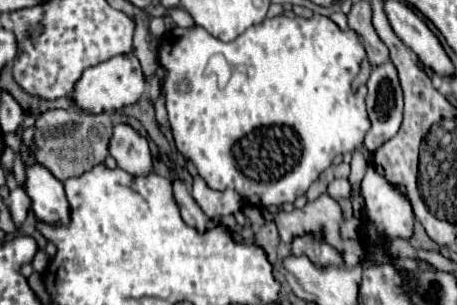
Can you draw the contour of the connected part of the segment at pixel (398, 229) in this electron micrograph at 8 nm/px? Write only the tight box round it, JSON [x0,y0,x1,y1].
[361,165,415,241]

